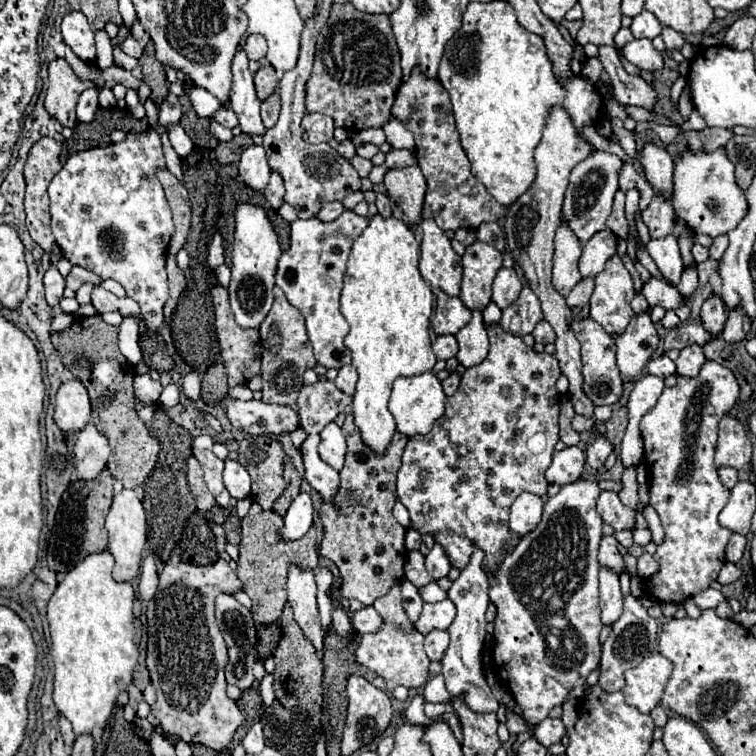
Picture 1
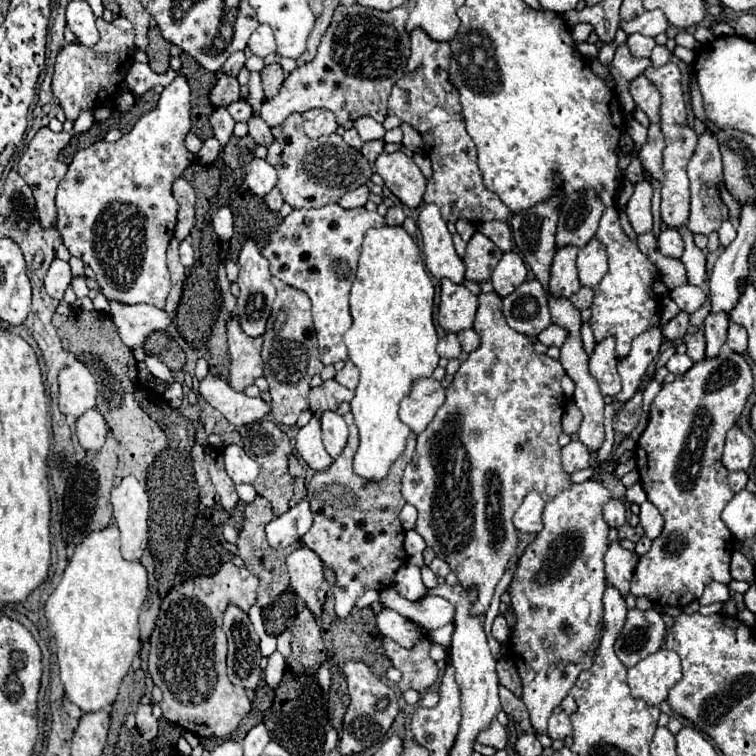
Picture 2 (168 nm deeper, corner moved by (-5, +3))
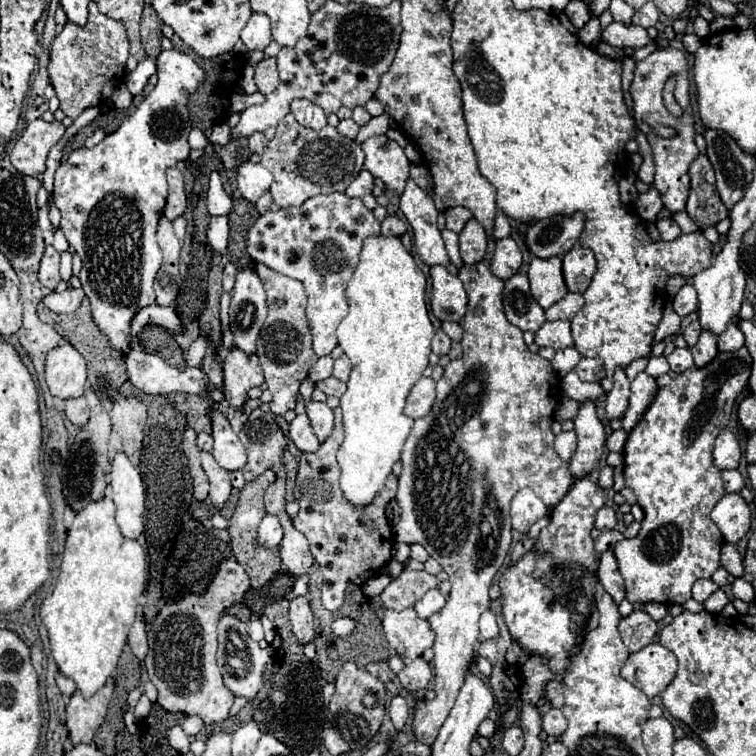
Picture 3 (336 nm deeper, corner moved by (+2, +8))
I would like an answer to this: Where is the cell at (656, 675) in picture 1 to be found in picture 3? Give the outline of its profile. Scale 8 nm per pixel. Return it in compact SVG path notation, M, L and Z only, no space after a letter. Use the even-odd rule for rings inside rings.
M653 642L643 650L629 654L625 666L621 668L621 676L643 690L647 698L655 698L657 694L661 694L673 680L675 672L677 658L659 642Z

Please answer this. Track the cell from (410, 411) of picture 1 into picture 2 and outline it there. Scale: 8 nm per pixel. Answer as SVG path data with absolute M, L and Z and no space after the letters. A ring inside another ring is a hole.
M428 377L418 379L412 391L400 403L400 419L418 435L434 419L436 411L444 403L444 387L440 381Z

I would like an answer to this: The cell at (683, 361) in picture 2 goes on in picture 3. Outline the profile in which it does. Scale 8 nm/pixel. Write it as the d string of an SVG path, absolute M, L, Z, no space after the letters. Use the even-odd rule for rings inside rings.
M675 348L669 356L667 356L667 362L671 366L673 372L685 372L687 368L693 366L693 356L691 356L691 350L689 348Z

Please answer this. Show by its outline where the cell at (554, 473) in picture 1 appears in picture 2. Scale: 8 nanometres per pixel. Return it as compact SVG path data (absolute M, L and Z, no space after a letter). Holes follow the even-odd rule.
M570 441L566 447L562 447L562 467L568 473L574 473L578 469L586 469L590 465L590 451L580 441Z

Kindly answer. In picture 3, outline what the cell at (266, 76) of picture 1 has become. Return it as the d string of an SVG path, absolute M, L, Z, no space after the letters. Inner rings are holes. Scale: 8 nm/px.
M263 58L257 66L255 66L255 82L261 94L269 94L277 88L279 84L279 74L277 74L277 64L275 58Z

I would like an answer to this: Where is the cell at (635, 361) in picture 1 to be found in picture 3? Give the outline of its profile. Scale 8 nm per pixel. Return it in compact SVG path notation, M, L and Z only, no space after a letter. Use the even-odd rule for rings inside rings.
M617 368L613 376L613 390L607 396L607 418L619 418L625 414L629 406L629 380L625 376L625 368Z

